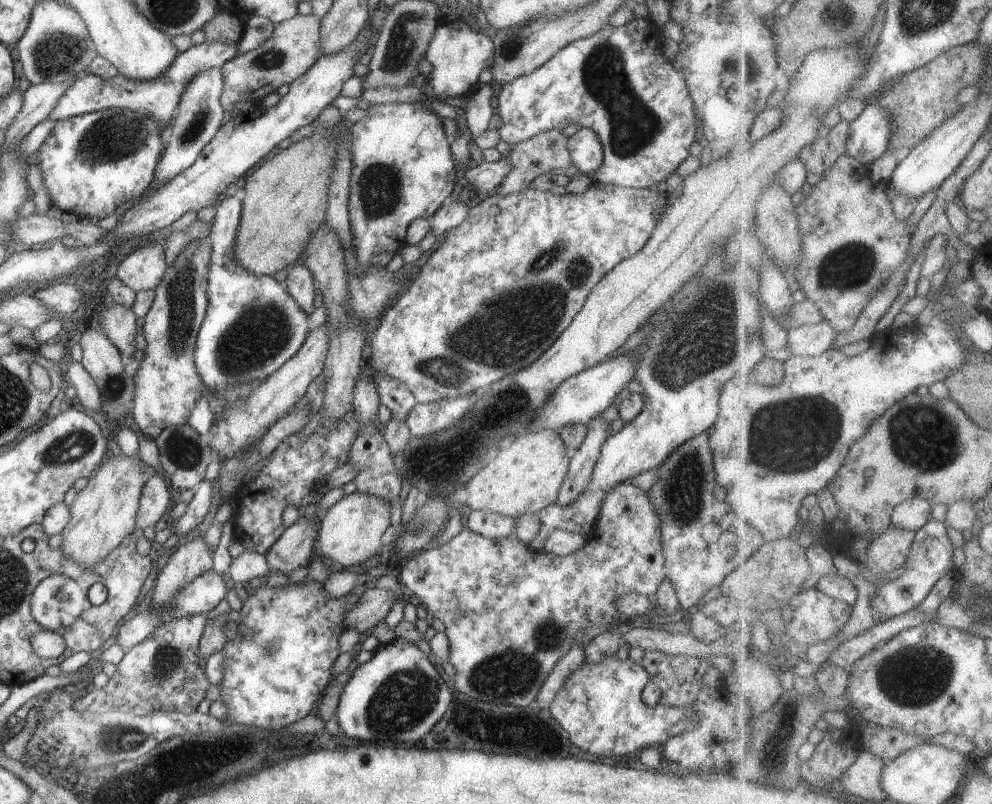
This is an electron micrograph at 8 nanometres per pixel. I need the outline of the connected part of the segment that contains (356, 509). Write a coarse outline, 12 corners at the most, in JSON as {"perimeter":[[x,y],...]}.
{"perimeter":[[360,491],[321,514],[319,550],[340,569],[380,554],[393,502]]}

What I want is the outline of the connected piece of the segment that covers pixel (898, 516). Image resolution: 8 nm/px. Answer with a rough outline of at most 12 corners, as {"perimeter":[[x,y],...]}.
{"perimeter":[[931,500],[906,501],[892,526],[918,532],[933,519]]}

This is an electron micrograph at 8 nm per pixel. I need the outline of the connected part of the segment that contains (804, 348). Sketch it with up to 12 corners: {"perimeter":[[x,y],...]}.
{"perimeter":[[826,319],[789,332],[792,356],[817,357],[839,332]]}

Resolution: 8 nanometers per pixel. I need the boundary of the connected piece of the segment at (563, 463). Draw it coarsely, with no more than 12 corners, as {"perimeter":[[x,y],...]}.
{"perimeter":[[518,434],[467,482],[467,505],[516,519],[557,502],[570,459]]}

